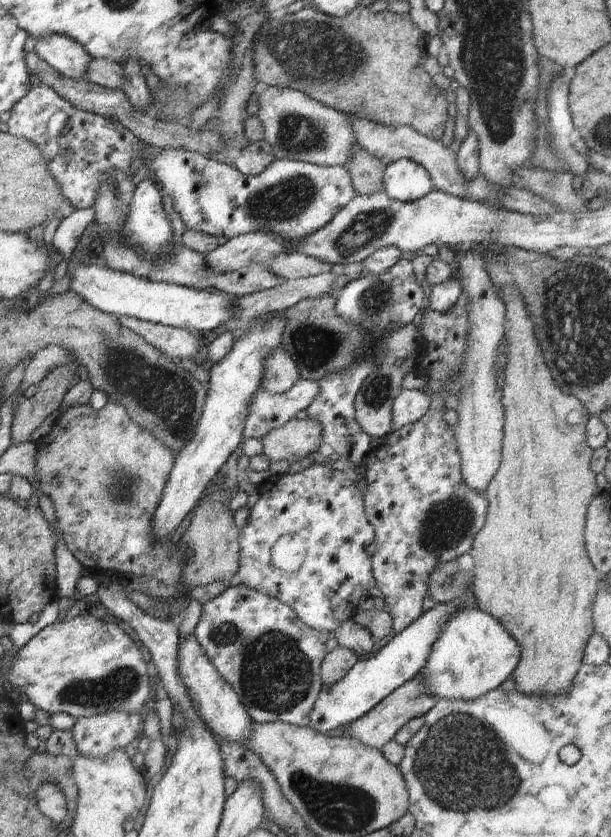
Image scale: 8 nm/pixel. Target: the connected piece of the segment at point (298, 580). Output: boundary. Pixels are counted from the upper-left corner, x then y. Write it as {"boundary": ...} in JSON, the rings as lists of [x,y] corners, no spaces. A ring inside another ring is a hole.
{"boundary":[[[310,464],[302,472],[284,475],[272,486],[271,492],[260,493],[258,502],[250,508],[246,524],[238,532],[239,570],[241,585],[286,604],[306,626],[332,633],[340,624],[352,619],[360,598],[370,597],[376,587],[372,570],[374,530],[365,514],[363,492],[356,487],[350,473],[333,470],[323,464]],[[285,534],[304,542],[304,558],[296,570],[274,566],[272,548]]]}

